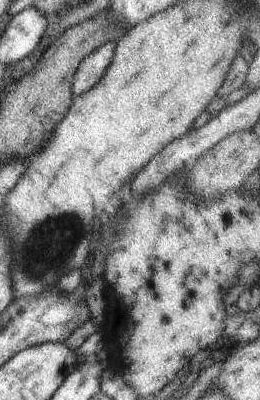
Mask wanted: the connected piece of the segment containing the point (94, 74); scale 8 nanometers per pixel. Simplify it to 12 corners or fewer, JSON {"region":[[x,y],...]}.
{"region":[[110,40],[82,60],[74,96],[102,79],[115,54]]}

